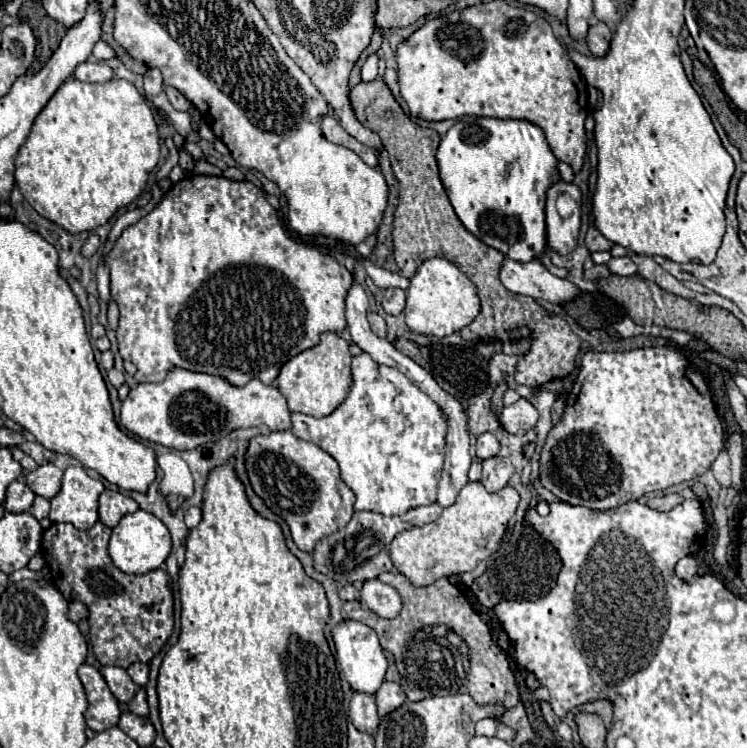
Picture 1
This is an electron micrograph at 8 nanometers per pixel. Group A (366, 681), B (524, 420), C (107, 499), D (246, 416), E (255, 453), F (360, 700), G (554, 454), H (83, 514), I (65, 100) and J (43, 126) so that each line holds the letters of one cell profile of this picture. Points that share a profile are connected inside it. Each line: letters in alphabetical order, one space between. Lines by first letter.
A
B
C
D
E
F
G
H
I J

